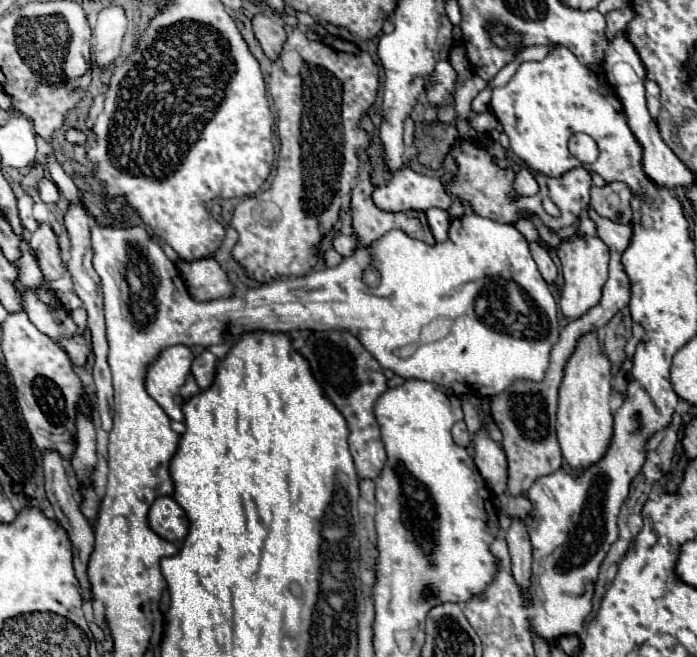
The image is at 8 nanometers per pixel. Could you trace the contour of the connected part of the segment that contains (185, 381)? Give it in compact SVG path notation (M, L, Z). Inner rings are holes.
M174 345L164 349L146 373L146 391L174 421L184 421L182 403L200 391L190 371L192 359L186 345Z

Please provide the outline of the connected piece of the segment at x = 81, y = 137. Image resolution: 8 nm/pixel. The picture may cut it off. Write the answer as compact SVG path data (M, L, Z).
M70 127L66 131L66 141L72 145L86 145L86 131L78 127Z

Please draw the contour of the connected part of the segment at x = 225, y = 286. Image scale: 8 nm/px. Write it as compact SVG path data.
M202 257L198 261L182 261L178 265L188 293L196 301L210 301L220 297L232 297L234 285L228 273L220 267L214 257Z

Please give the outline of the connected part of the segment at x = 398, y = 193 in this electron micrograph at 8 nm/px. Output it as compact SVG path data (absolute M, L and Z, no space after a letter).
M400 169L394 179L378 187L372 197L384 211L426 211L430 207L448 209L452 205L452 197L436 177L420 175L412 169Z

